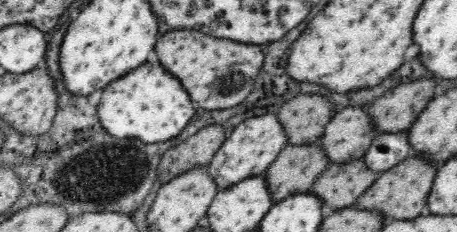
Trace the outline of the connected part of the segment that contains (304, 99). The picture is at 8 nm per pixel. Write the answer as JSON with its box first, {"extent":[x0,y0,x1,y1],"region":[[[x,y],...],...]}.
{"extent":[277,94,337,145],"region":[[[302,94],[286,102],[277,112],[290,145],[308,145],[320,141],[325,126],[337,112],[329,96]]]}

